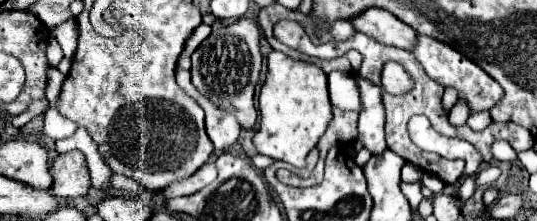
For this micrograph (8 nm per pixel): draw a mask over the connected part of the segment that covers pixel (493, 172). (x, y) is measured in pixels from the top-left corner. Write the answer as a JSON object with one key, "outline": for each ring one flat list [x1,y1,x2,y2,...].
{"outline":[[490,164,487,168,486,165,484,165,480,174,478,173,476,186,479,186,480,184,490,184,490,186,494,185,500,175,501,170,498,169,495,164]]}

